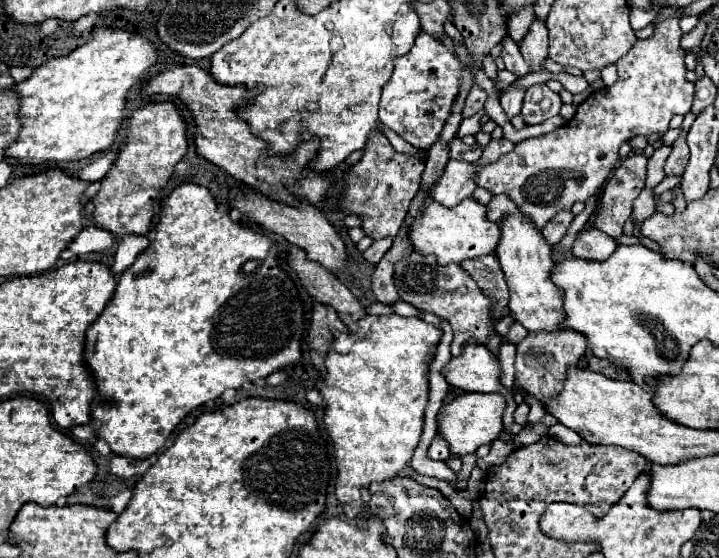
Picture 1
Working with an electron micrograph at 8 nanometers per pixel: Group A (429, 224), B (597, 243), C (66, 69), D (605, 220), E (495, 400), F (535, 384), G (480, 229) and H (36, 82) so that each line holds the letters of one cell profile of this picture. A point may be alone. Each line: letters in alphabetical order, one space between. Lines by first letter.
A G
B
C H
D
E
F

